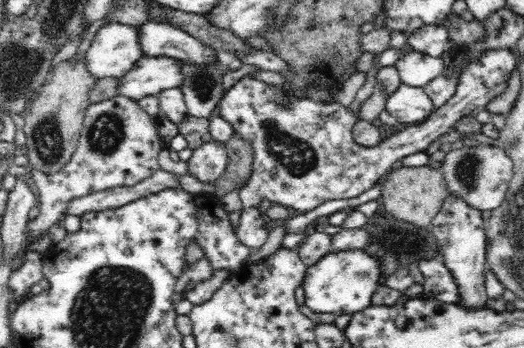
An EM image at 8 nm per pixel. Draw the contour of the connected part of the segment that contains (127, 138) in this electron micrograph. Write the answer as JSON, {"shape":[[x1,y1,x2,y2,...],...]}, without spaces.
{"shape":[[115,96,111,100,87,107,82,132,77,142,78,146,70,164,67,164,61,172,49,174,49,176,30,170,28,180,40,200,40,211,37,219,28,225,25,234,31,233,35,236,35,240,39,239,39,235,43,235,43,232,61,220,64,216,66,202,74,198,89,196,93,192,103,192,103,190,111,188,135,186,135,184,143,183,147,178,151,178,157,170,160,170,158,164,160,152,167,148,167,144,158,134,159,121,147,115,144,108,141,108,138,103,121,96]]}

